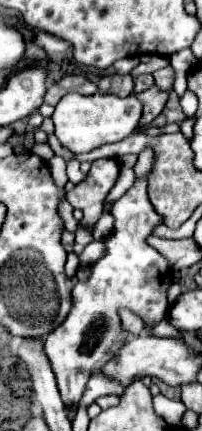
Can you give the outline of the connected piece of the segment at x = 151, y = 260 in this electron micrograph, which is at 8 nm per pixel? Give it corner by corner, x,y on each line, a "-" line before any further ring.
147,178
135,180
135,184
129,188
129,192
125,196
121,196
111,206
111,214
115,218
115,228
113,228
111,236
105,238
105,244
107,244
105,256
99,262
95,262
87,282
77,282
73,286
73,290
71,290
73,306
71,306
65,322
61,322
45,340
45,354
51,360
63,402
79,402
91,370
103,368
109,360
109,350
115,350
125,342
127,334
121,328
121,320
117,314
119,308
129,308
135,314
139,314
147,328
155,326
165,316
165,312
169,308
167,306
167,292
169,292
169,286
173,282
171,268
169,268
167,260
145,242
147,236
153,232
153,228
161,224
161,216
153,210
151,202
147,198

